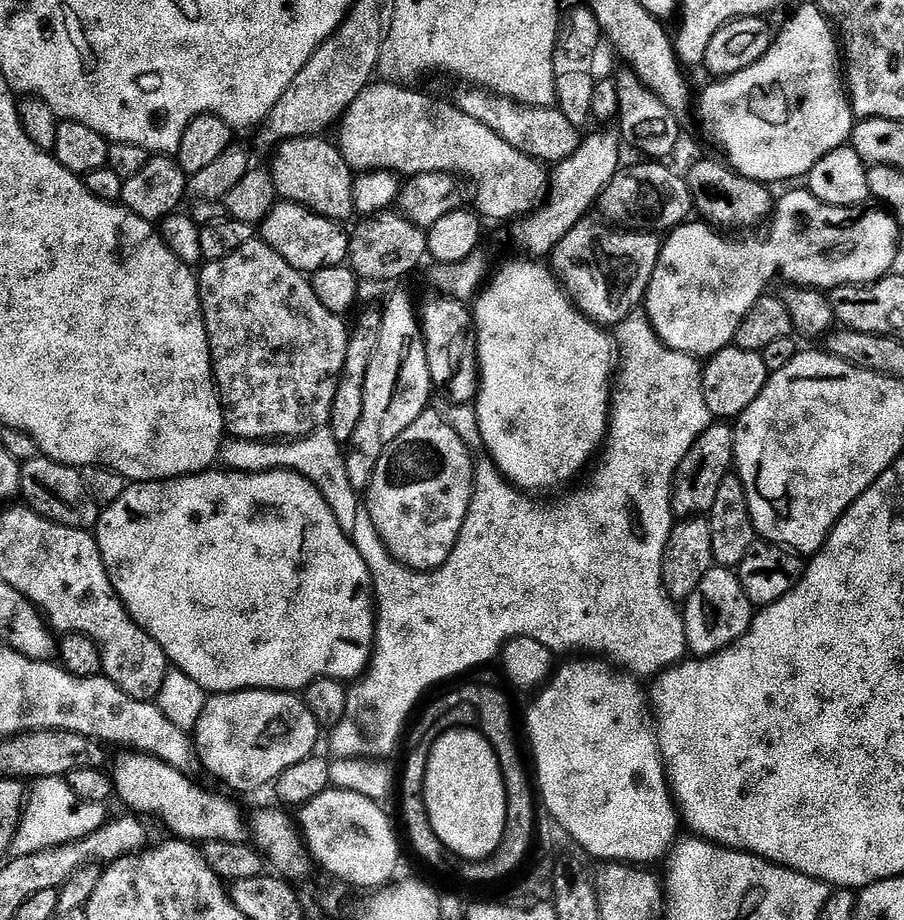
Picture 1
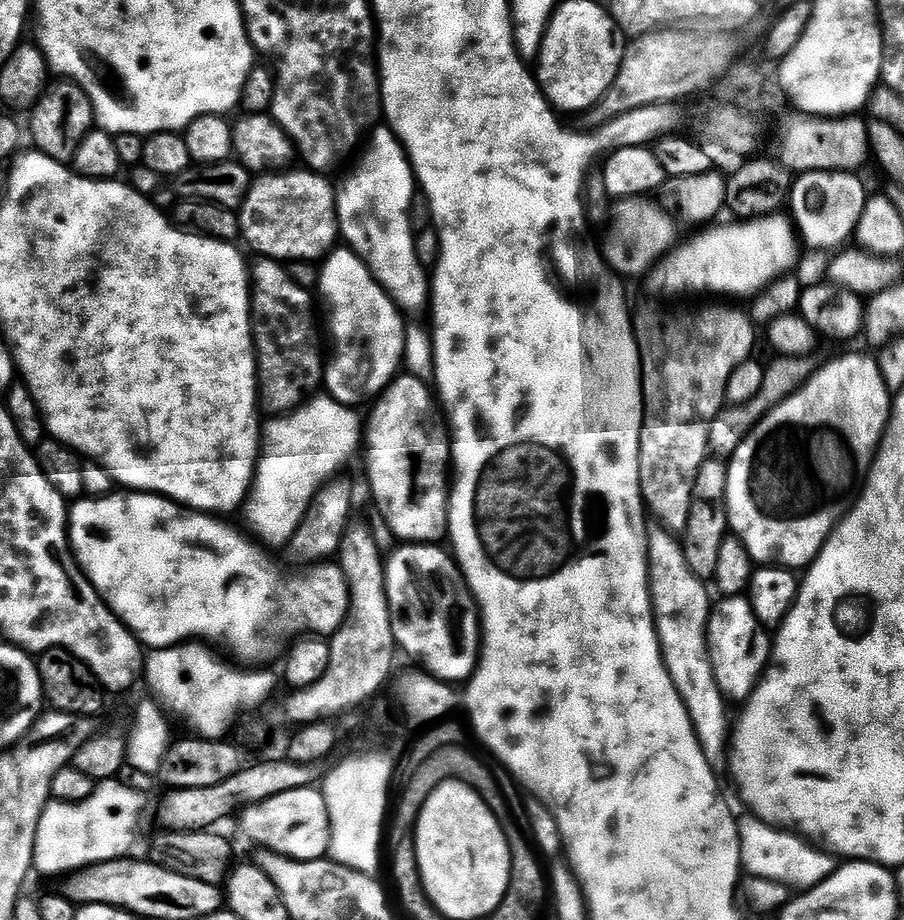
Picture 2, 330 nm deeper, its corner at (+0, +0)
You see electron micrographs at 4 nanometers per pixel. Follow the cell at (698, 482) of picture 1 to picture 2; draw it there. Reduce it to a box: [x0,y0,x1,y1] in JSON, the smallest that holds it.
[708,356,818,458]

